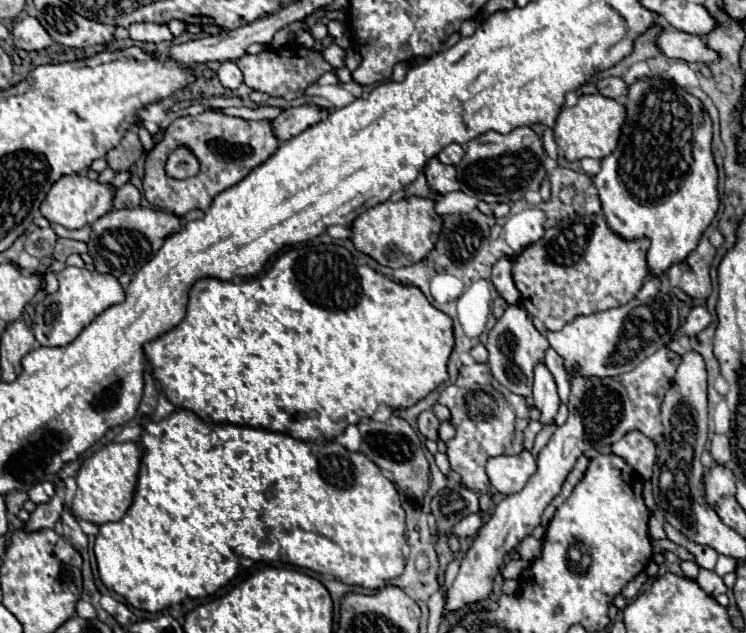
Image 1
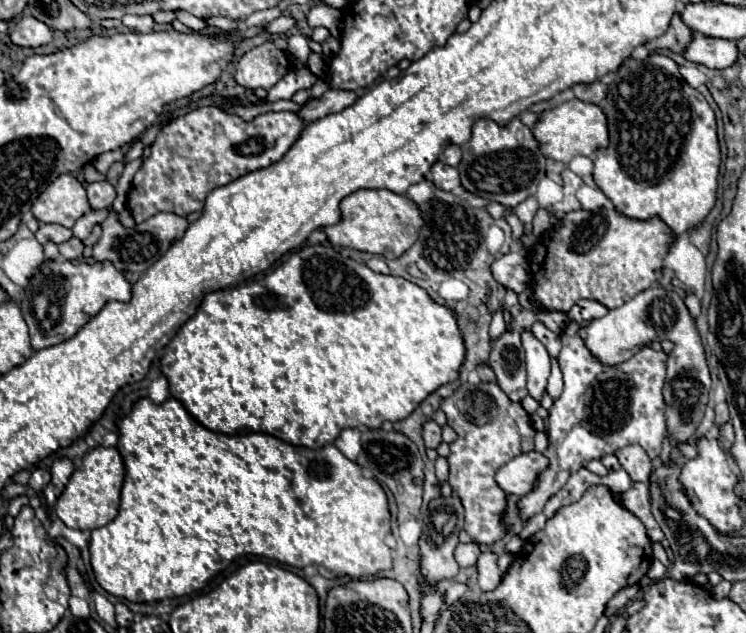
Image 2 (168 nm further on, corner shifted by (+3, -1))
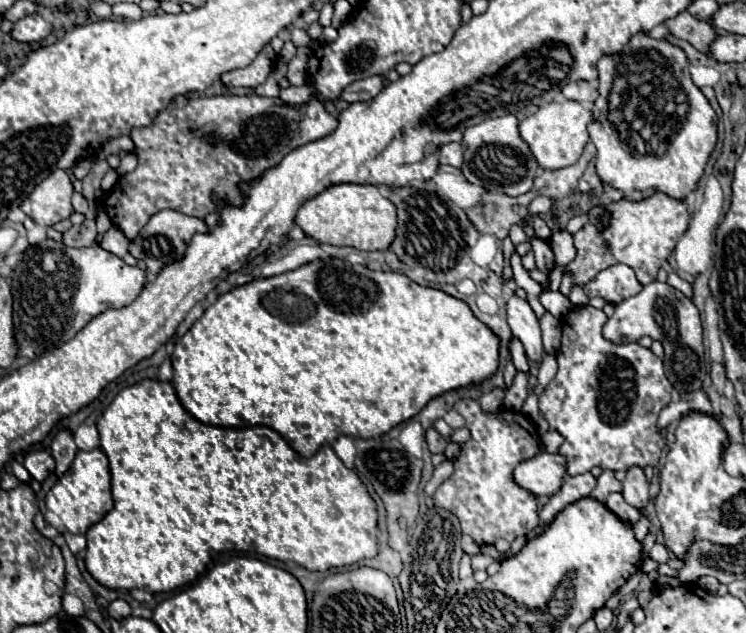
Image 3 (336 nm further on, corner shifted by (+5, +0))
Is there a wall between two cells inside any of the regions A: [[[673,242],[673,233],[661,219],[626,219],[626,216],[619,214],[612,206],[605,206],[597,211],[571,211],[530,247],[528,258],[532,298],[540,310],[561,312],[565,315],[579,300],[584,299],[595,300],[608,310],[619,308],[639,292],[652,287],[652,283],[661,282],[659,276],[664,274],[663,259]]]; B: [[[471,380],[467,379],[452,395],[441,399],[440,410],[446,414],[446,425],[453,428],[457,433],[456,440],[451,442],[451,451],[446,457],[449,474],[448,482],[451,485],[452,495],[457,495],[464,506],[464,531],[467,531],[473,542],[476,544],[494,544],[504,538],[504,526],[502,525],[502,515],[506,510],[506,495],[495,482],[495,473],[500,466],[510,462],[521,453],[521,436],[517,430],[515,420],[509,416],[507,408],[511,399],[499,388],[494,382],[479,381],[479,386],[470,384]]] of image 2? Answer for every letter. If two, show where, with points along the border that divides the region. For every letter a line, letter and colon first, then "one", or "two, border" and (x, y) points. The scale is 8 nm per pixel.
A: one
B: one

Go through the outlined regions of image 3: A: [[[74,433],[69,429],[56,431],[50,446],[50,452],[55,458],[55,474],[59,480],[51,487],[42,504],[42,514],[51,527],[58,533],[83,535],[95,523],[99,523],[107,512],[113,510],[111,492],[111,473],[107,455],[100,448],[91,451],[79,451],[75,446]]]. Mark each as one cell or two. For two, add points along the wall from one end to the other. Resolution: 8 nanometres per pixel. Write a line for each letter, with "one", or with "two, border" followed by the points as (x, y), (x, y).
A: two, border (78, 450), (68, 468), (59, 476)

